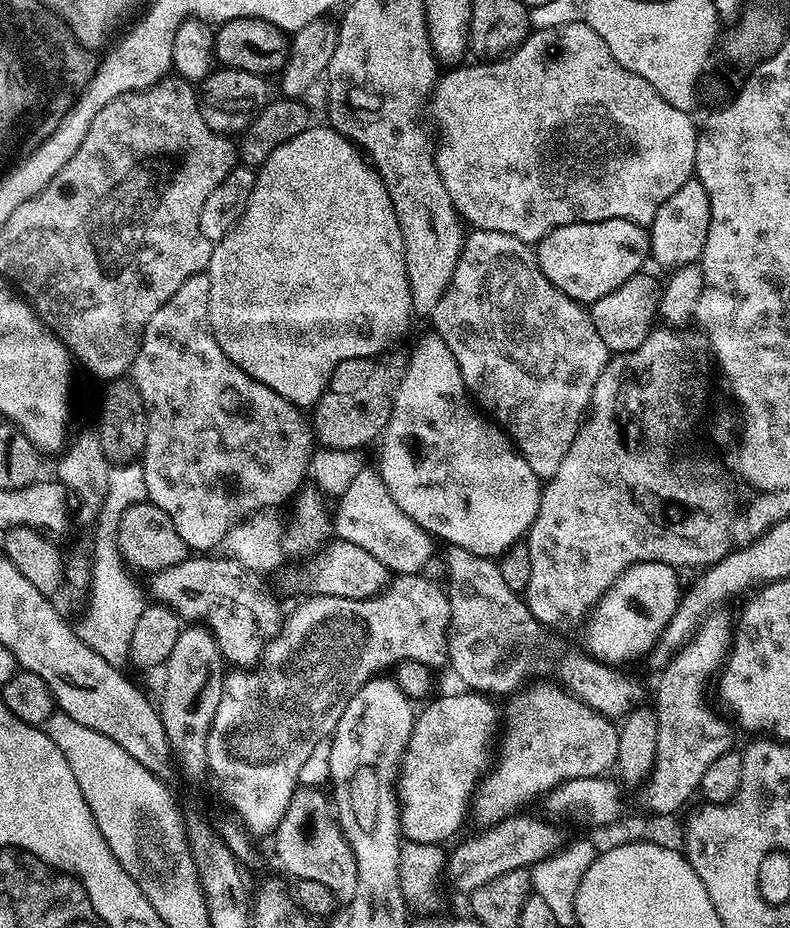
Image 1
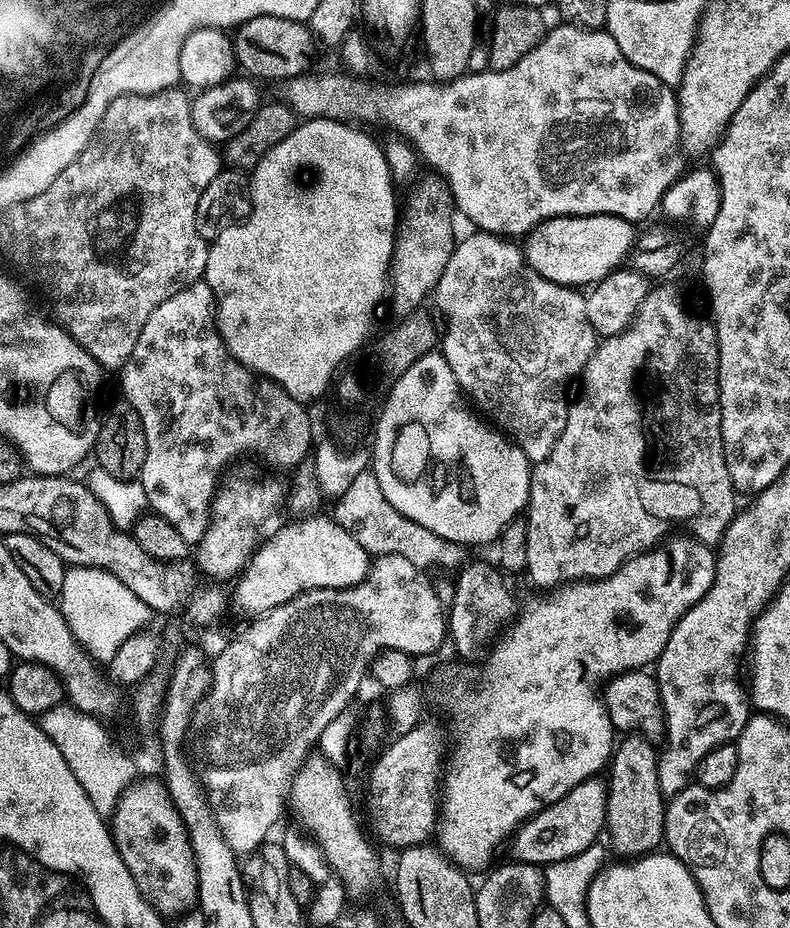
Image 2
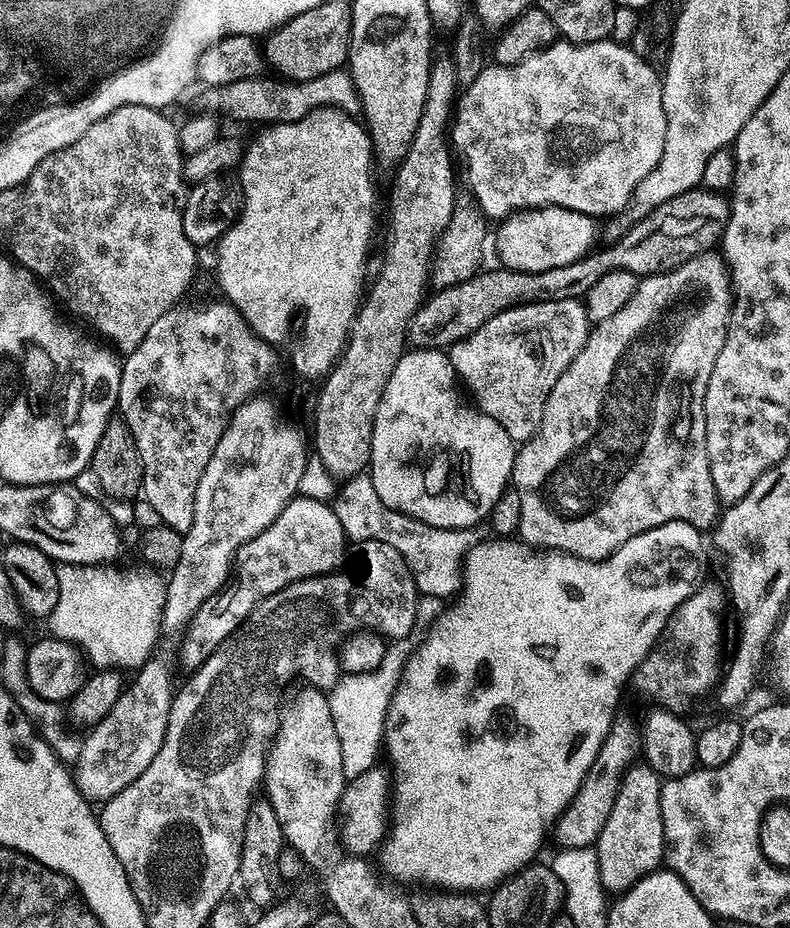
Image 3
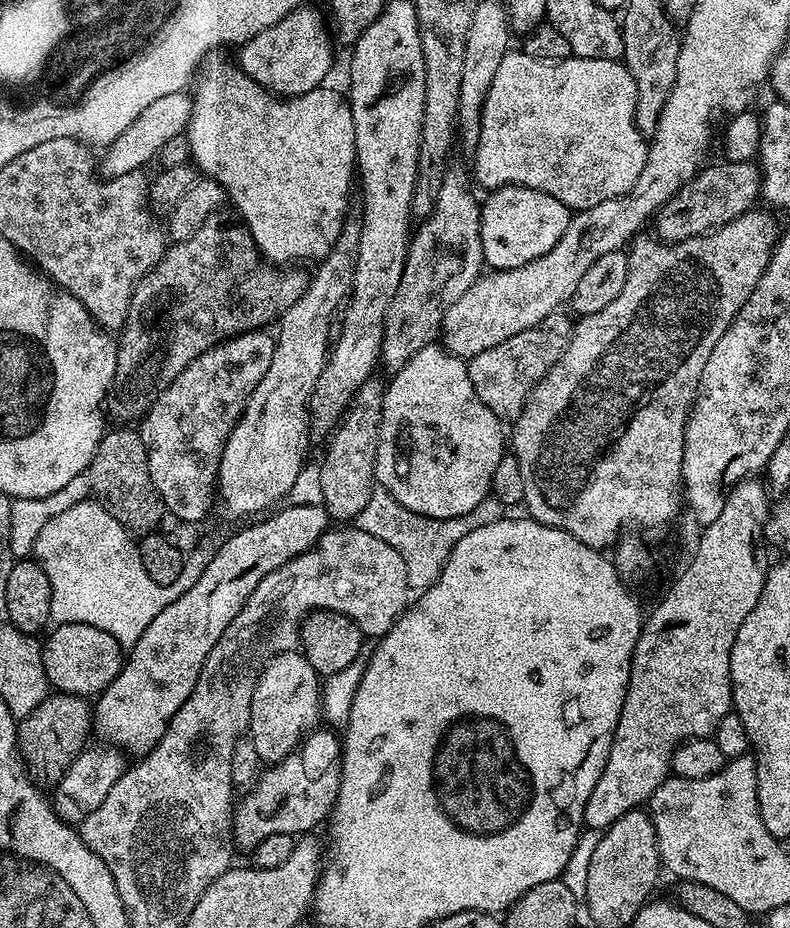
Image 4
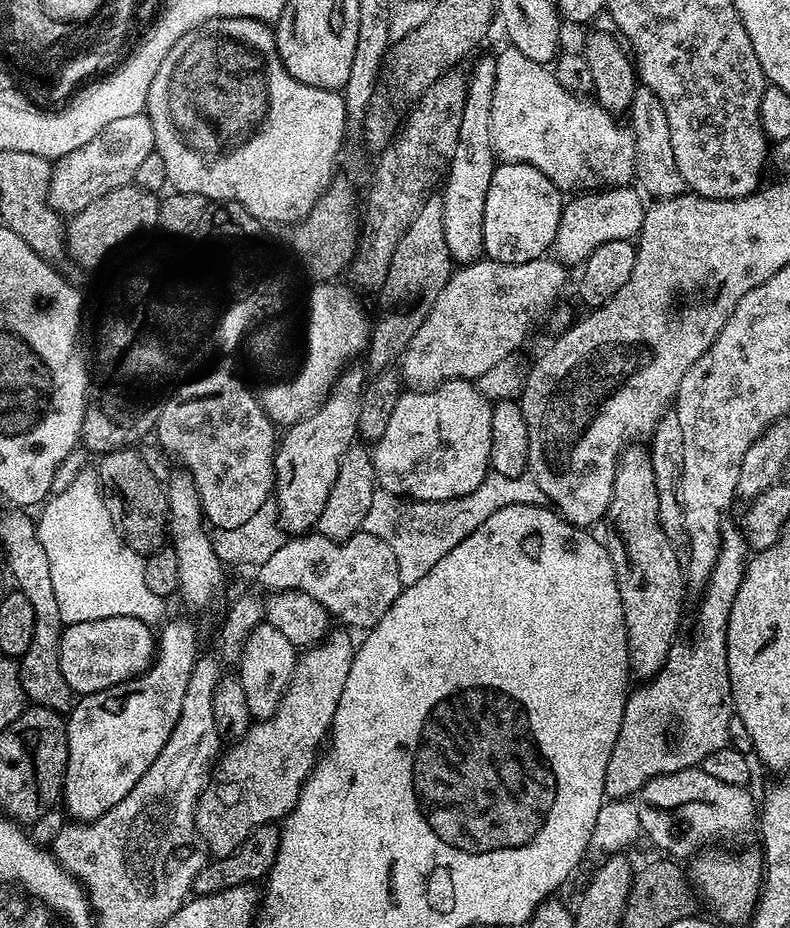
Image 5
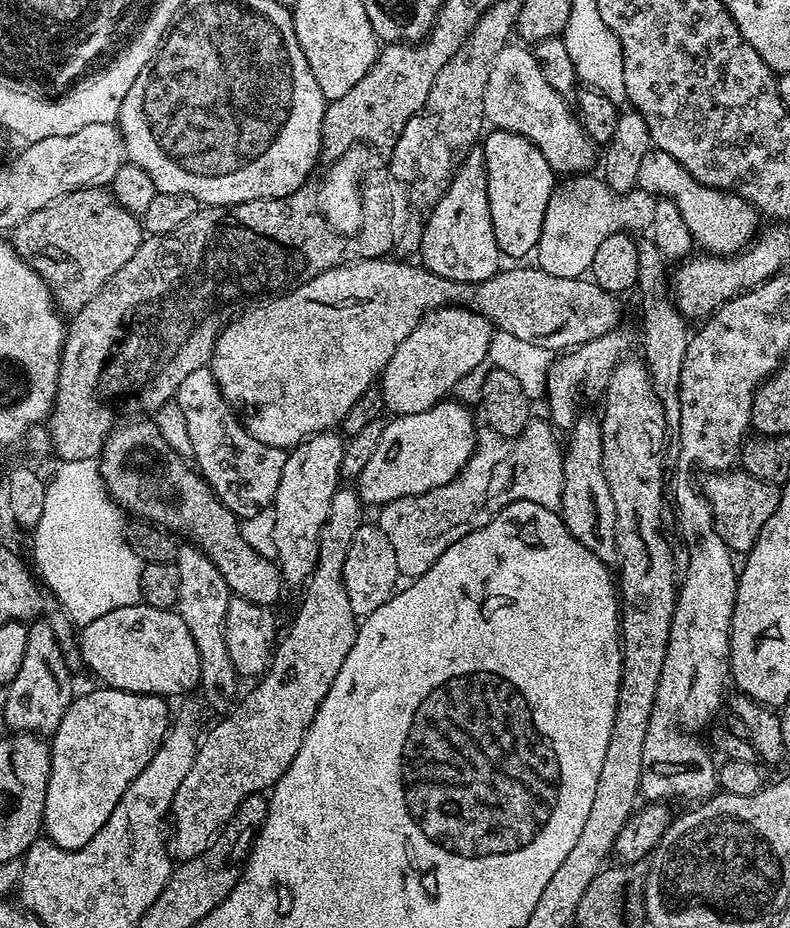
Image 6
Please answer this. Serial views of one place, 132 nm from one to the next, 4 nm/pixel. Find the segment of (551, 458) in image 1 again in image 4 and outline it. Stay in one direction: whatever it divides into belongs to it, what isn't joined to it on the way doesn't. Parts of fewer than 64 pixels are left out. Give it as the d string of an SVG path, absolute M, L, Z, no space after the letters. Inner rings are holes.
M557 310L538 326L522 330L522 334L514 334L514 338L506 338L506 342L490 346L490 350L482 350L482 354L467 361L470 382L478 398L482 398L501 422L515 421L522 414L529 392L556 365L558 358L562 358L574 327L573 321L568 321L564 314Z

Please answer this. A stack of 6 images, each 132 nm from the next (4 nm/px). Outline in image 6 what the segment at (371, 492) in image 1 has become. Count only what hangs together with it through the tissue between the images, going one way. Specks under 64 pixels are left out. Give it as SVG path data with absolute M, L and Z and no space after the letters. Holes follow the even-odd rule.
M529 419L528 425L518 435L505 438L497 436L491 430L484 430L477 435L476 449L466 462L466 466L450 482L437 488L431 488L426 494L418 494L410 498L398 498L394 502L383 505L379 509L378 526L390 538L390 546L394 546L394 558L398 558L398 570L401 577L415 578L426 574L430 566L458 538L466 538L474 530L486 526L490 518L494 518L506 506L519 500L538 502L538 506L559 509L562 502L562 478L564 477L564 458L562 444L556 441L557 433L547 419Z

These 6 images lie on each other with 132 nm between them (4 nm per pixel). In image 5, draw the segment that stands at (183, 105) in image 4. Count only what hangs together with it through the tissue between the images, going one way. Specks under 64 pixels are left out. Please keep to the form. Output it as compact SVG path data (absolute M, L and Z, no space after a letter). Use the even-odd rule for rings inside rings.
M144 112L110 122L110 126L106 126L94 138L90 138L86 146L78 146L78 150L55 161L50 178L48 205L61 214L81 212L83 208L90 206L90 202L102 198L102 194L121 188L123 184L133 183L138 165L155 147L154 130Z

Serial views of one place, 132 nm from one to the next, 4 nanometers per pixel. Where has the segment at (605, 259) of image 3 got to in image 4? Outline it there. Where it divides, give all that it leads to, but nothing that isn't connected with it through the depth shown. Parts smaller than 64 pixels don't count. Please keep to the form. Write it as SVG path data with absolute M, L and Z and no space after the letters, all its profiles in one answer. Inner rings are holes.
M719 162L701 167L696 177L679 190L661 206L654 217L655 235L659 239L676 244L679 240L705 236L715 228L729 224L743 212L753 211L755 200L761 199L760 181L762 173L752 162Z

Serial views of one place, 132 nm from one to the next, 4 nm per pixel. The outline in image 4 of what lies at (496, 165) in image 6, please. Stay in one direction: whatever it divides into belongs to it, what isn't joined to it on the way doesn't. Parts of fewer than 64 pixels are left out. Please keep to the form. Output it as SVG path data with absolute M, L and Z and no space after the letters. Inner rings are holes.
M507 184L491 189L485 196L480 205L480 237L485 265L492 270L526 266L526 262L542 258L542 254L554 250L573 218L565 204L542 194L542 190Z

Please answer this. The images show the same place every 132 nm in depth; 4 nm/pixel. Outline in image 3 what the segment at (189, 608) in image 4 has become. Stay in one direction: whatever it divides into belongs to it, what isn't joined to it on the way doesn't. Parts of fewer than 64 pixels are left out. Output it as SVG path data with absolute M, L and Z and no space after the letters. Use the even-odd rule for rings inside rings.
M297 495L258 538L250 538L250 542L238 549L227 584L198 606L179 637L181 666L187 670L201 668L204 660L210 658L220 643L256 609L258 602L270 598L270 594L278 594L278 590L299 580L324 576L339 569L344 544L342 522L338 522L338 514L334 514L331 503Z

